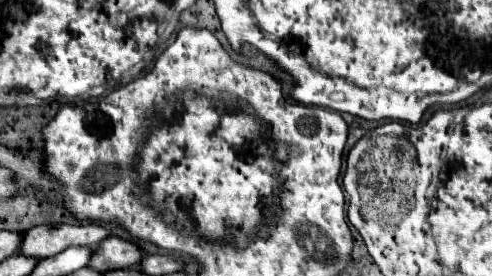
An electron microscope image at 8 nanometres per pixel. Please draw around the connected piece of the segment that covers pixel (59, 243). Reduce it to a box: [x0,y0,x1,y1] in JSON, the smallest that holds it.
[19,224,109,258]

